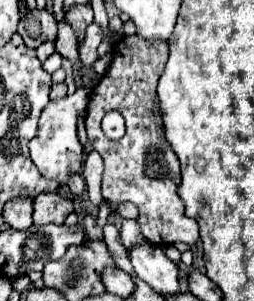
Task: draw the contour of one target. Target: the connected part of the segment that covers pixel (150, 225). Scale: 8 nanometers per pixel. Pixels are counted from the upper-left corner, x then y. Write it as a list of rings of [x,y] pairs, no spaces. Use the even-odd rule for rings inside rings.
[[[140,34],[122,36],[112,46],[112,62],[106,74],[100,78],[98,86],[90,94],[86,108],[86,130],[88,142],[104,160],[102,172],[102,196],[108,202],[132,202],[140,216],[138,224],[142,236],[156,244],[176,244],[184,242],[194,246],[198,240],[198,222],[186,218],[184,202],[178,196],[180,186],[180,162],[172,148],[166,144],[164,126],[160,116],[160,102],[156,96],[156,84],[164,70],[168,58],[166,42],[150,42]],[[116,110],[126,120],[126,136],[122,140],[110,140],[104,136],[100,122],[102,116]]]

